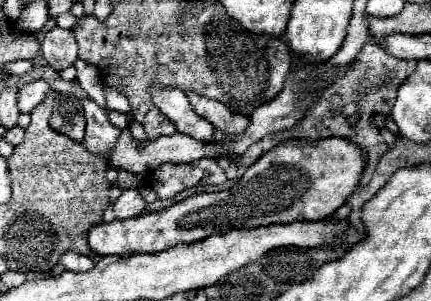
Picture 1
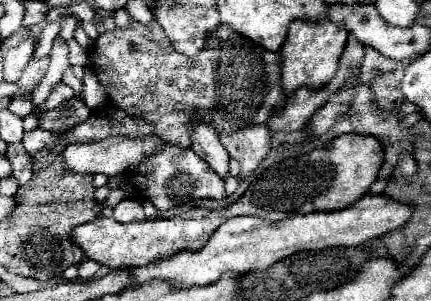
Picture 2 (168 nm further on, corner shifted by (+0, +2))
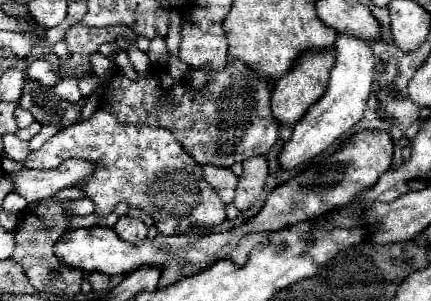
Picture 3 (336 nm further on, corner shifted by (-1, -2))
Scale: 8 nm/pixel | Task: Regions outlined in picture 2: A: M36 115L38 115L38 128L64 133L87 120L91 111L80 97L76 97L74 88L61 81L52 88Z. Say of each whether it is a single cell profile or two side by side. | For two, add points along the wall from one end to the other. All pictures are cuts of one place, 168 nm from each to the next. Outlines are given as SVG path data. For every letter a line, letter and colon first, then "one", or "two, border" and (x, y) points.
A: two, border (75, 97), (73, 96), (48, 110), (42, 111), (38, 115)

